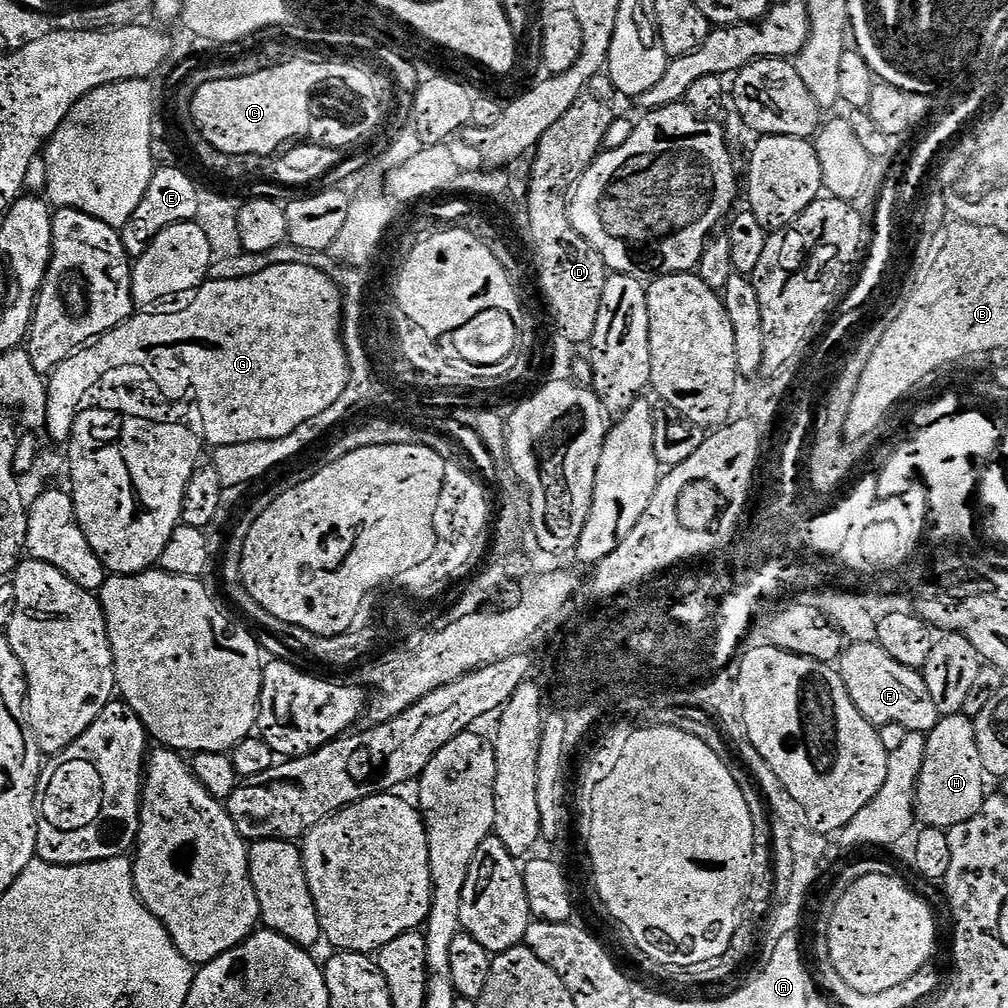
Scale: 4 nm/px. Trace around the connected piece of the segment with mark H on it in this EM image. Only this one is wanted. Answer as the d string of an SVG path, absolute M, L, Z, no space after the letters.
M961 714L958 716L941 716L940 721L934 726L932 732L927 733L928 753L926 762L922 768L920 781L916 787L916 814L921 825L930 828L953 828L955 824L966 822L974 818L980 812L981 806L986 799L984 792L984 757L982 755L982 744L978 739L976 725L969 717Z

